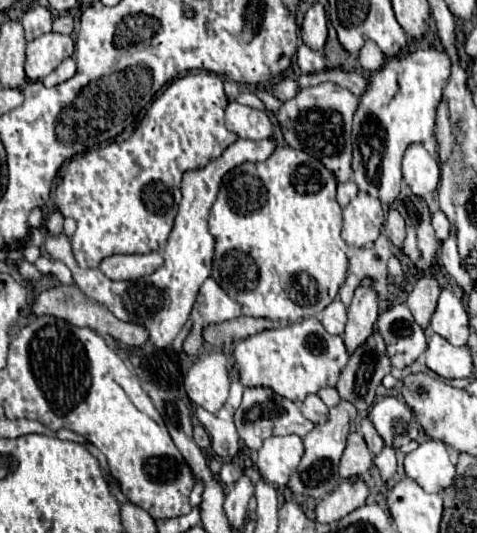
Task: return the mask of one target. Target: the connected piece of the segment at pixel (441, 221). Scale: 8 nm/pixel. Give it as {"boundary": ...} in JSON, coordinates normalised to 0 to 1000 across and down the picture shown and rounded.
{"boundary":[[[912,396],[904,400],[904,418],[908,418],[908,430],[916,437],[916,445],[929,452],[937,448],[941,441],[941,415],[937,415],[937,403],[929,396]]]}

